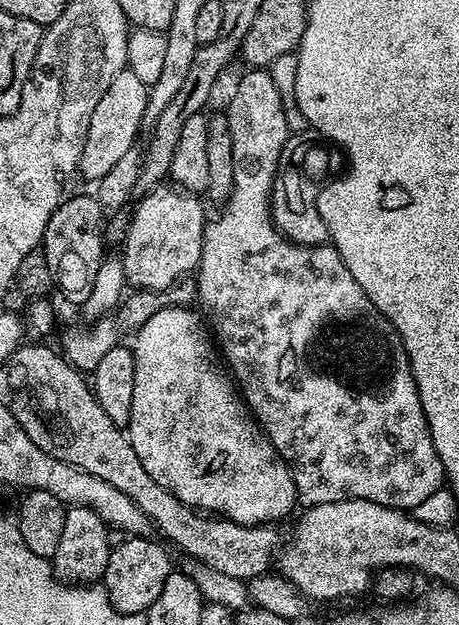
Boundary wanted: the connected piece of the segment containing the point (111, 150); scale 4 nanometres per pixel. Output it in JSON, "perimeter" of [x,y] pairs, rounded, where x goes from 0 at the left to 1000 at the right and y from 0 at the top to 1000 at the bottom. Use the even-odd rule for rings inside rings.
{"perimeter":[[[279,109],[235,134],[235,147],[218,154],[218,166],[209,166],[209,179],[196,187],[196,210],[170,258],[168,270],[179,272],[183,283],[198,288],[227,283],[268,253],[270,243],[294,238],[301,206],[314,202],[320,149],[322,139]]]}

